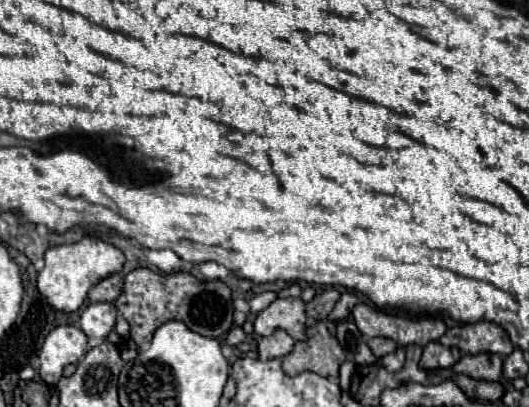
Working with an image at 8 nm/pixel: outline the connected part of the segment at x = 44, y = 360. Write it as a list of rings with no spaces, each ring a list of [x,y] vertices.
[[[57,326],[49,332],[43,342],[39,354],[39,374],[41,378],[53,386],[59,382],[63,368],[69,364],[77,364],[81,356],[89,350],[87,336],[77,326]]]

